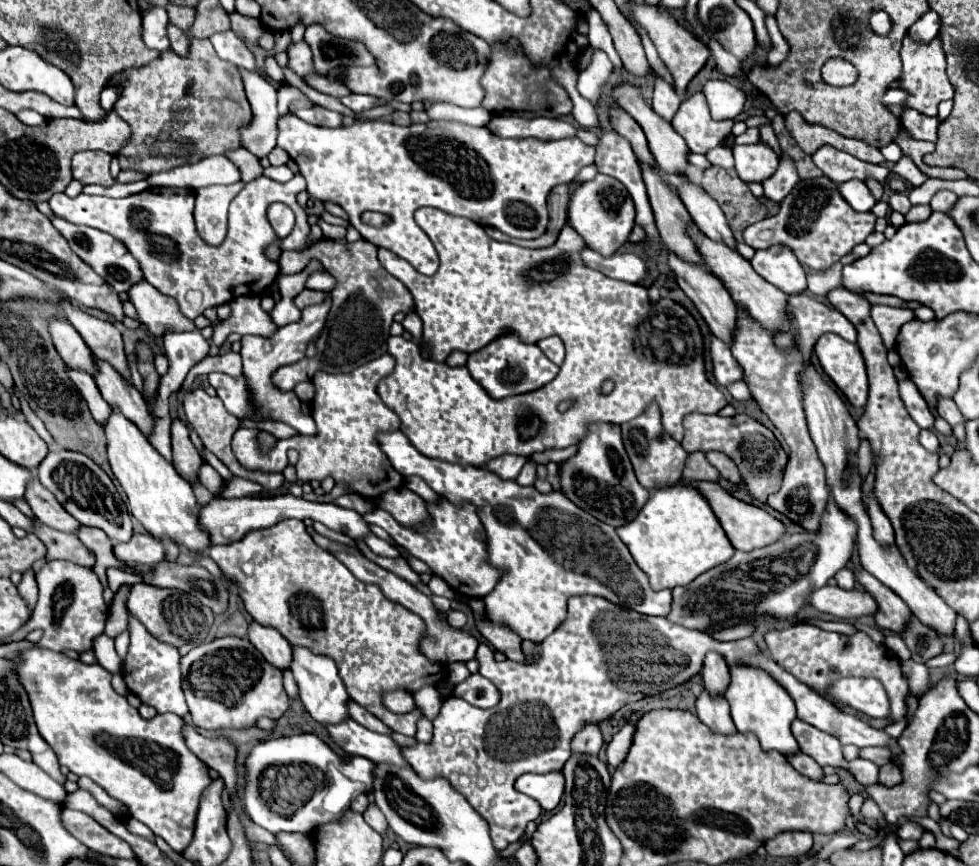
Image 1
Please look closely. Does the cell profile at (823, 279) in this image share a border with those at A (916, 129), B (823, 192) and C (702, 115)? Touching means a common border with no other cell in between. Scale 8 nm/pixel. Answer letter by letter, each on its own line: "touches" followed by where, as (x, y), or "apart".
A: apart
B: touches (824, 269)
C: apart

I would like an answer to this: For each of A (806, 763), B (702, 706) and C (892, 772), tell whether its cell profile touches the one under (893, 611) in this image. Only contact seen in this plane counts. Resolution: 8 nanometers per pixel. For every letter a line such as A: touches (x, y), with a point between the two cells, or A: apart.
A: apart
B: apart
C: apart

